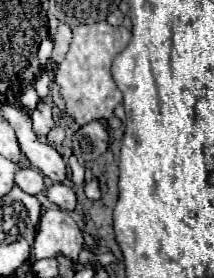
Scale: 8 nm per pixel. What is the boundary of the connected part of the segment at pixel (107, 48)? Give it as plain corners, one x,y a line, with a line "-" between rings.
107,22
81,24
73,28
73,42
65,60
59,64
55,82
65,98
65,114
69,114
79,126
93,120
107,120
113,116
113,108
123,102
123,94
111,78
113,58
125,50
131,40
131,32
125,26
111,26

